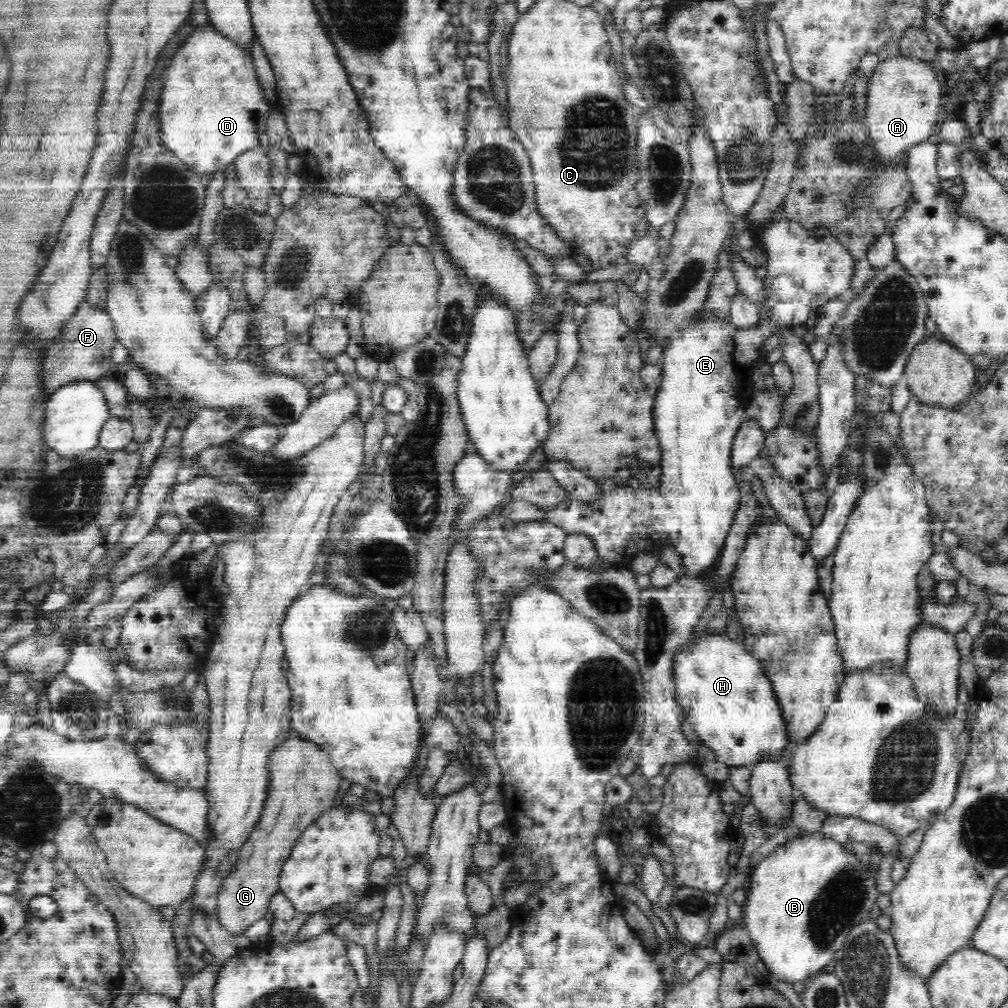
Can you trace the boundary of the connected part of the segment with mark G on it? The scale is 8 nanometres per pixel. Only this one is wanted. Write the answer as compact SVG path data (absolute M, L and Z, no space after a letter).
M292 724L285 731L284 738L276 742L268 754L268 764L266 764L268 786L266 786L262 814L244 846L238 851L237 863L229 867L227 877L224 879L223 891L219 894L218 919L230 932L236 934L245 932L255 920L264 918L264 914L269 910L270 896L279 890L283 868L290 860L296 844L309 826L315 825L324 813L332 809L336 794L340 791L341 778L333 767L328 753L322 750L319 744L303 738L291 727Z

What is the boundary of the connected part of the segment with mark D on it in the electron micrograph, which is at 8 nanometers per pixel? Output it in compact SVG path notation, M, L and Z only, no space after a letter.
M210 22L205 26L192 26L188 38L170 53L165 69L164 90L161 92L160 121L164 123L164 145L196 174L224 170L238 154L255 148L260 135L266 132L272 106L260 86L250 47L222 34Z

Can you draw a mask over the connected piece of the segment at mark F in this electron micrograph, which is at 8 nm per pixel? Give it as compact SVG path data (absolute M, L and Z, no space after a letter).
M88 303L80 305L76 316L65 326L61 339L51 346L40 362L38 385L48 398L57 388L78 381L94 381L100 376L111 373L112 347L117 336L111 316L107 311L90 307Z

